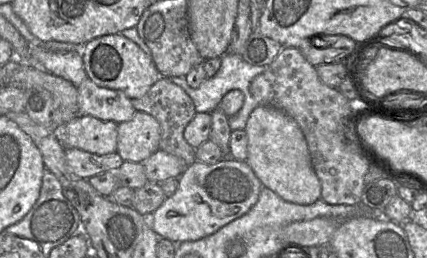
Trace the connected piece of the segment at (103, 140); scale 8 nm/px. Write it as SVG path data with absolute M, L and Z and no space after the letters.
M80 115L59 127L58 138L64 148L77 148L105 155L117 152L118 124L90 115Z

